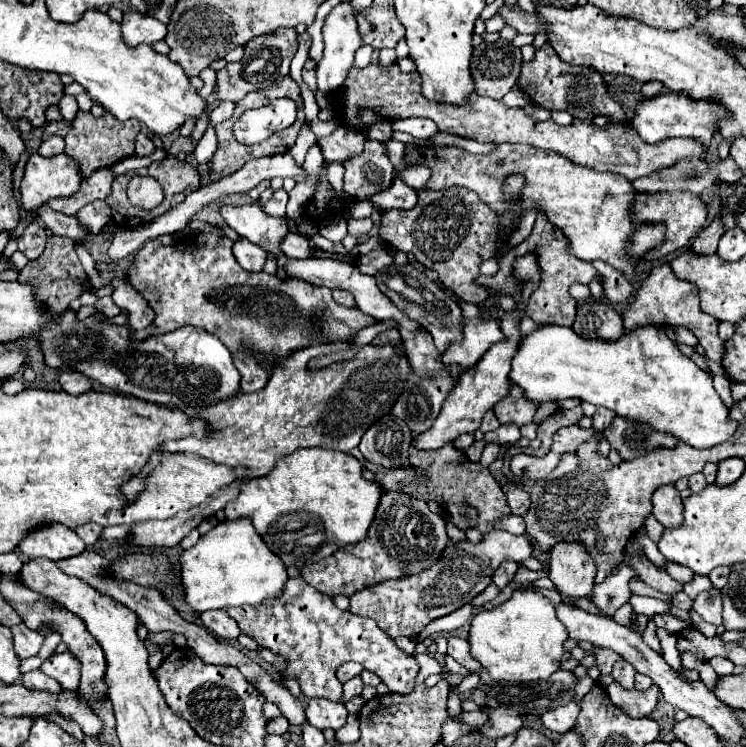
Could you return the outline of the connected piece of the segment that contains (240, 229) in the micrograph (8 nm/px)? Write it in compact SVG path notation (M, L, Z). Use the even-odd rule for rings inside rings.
M258 203L242 207L224 207L220 209L220 213L240 237L250 239L254 245L262 247L270 255L284 257L284 251L280 251L280 239L288 235L286 217L266 215Z

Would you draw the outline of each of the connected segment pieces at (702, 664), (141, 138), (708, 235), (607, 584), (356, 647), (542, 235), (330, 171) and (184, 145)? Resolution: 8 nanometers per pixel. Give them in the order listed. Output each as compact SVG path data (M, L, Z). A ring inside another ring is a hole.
M697 660L695 669L699 673L700 680L708 687L708 689L712 690L715 687L719 676L713 670L711 665L707 661Z
M140 133L138 135L138 139L136 139L136 155L140 155L140 157L148 157L150 153L154 153L154 143L152 143L152 139L148 137L148 135L144 135L144 133Z
M716 217L716 219L712 221L712 225L708 225L706 229L702 229L700 235L692 241L690 251L696 253L696 255L712 255L712 253L716 251L716 247L718 247L718 239L722 237L724 231L726 231L726 229L722 227L720 217Z
M620 563L618 567L612 569L612 573L604 579L604 583L596 583L594 591L590 595L590 601L608 617L614 615L618 607L622 607L630 599L630 589L628 581L636 577L636 571Z
M290 579L284 595L262 607L230 609L230 617L262 649L286 659L286 669L280 675L284 679L296 679L306 697L342 701L342 683L336 679L336 671L346 661L356 661L376 673L392 693L410 693L414 687L418 665L412 655L400 651L372 619L340 611L328 595L322 595L304 579Z
M538 213L536 217L536 223L534 223L534 229L530 233L528 239L524 239L520 245L516 245L514 249L510 249L508 253L504 253L500 257L500 271L492 277L484 277L480 275L476 279L476 283L480 285L486 285L488 289L492 291L504 291L508 295L512 295L516 301L520 299L520 285L516 283L516 279L512 277L512 263L516 257L524 255L526 251L532 251L536 249L538 253L538 263L540 263L540 269L542 269L542 283L540 287L532 293L530 297L530 303L526 307L526 315L530 319L534 319L536 323L540 325L546 325L546 323L554 323L554 325L572 325L574 323L574 313L576 313L576 301L570 297L568 293L568 287L576 281L576 283L584 283L588 285L590 281L598 279L602 281L602 275L594 269L592 263L588 261L582 261L582 259L576 259L570 251L568 251L568 237L558 229L558 227L552 227L552 223L548 223L548 217L544 213Z
M341 163L327 165L327 178L337 192L343 191L344 172L345 168Z
M178 137L178 139L170 145L166 157L176 157L180 151L188 151L188 153L194 151L194 143L190 141L190 137Z

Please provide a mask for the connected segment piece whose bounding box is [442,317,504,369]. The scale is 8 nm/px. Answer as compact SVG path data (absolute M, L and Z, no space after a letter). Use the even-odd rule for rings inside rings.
M464 319L464 341L450 345L442 355L442 363L454 363L462 369L470 369L484 355L484 351L500 339L504 339L504 335L496 319Z

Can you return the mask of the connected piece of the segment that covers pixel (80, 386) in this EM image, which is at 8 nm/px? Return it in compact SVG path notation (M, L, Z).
M64 371L58 381L60 381L62 389L66 393L72 393L72 395L80 395L80 393L86 393L92 389L90 379L78 371Z

